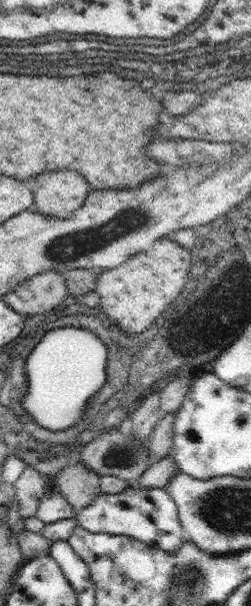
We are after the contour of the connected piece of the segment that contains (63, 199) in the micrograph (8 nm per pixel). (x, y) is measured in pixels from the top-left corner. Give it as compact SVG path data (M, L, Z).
M51 170L37 174L33 190L33 212L47 218L71 220L85 204L85 192L89 192L85 178L73 170Z

